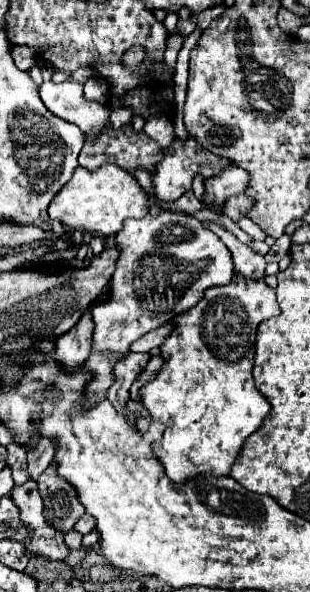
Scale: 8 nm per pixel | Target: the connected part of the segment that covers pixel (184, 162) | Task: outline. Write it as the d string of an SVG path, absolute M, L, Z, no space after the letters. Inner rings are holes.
M192 138L188 142L174 140L174 144L164 152L164 160L156 164L156 174L152 174L156 198L162 202L174 202L192 186L196 174L212 178L226 166L230 166L228 160L214 158ZM198 160L210 162L198 166Z

